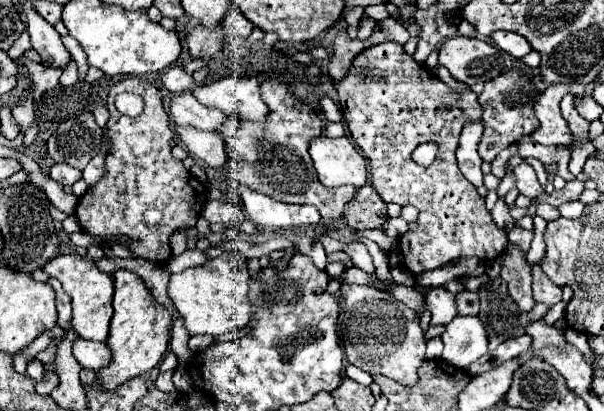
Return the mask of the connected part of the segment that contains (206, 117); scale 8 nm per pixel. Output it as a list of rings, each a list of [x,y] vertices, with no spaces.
[[[184,92],[172,98],[170,104],[172,120],[176,126],[192,126],[196,130],[220,132],[220,126],[226,122],[226,114],[214,108],[200,104],[192,92]]]

